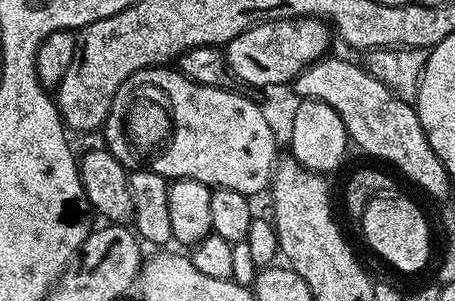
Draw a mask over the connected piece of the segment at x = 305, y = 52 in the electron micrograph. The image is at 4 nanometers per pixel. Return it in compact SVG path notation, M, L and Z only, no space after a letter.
M290 18L287 22L263 22L248 30L244 34L234 36L234 40L226 43L224 50L224 60L228 67L228 73L233 79L245 82L248 86L280 86L284 81L295 80L304 70L305 66L311 66L314 62L319 62L322 51L318 47L312 46L312 38L320 46L324 46L330 38L330 30L325 23L314 18Z

